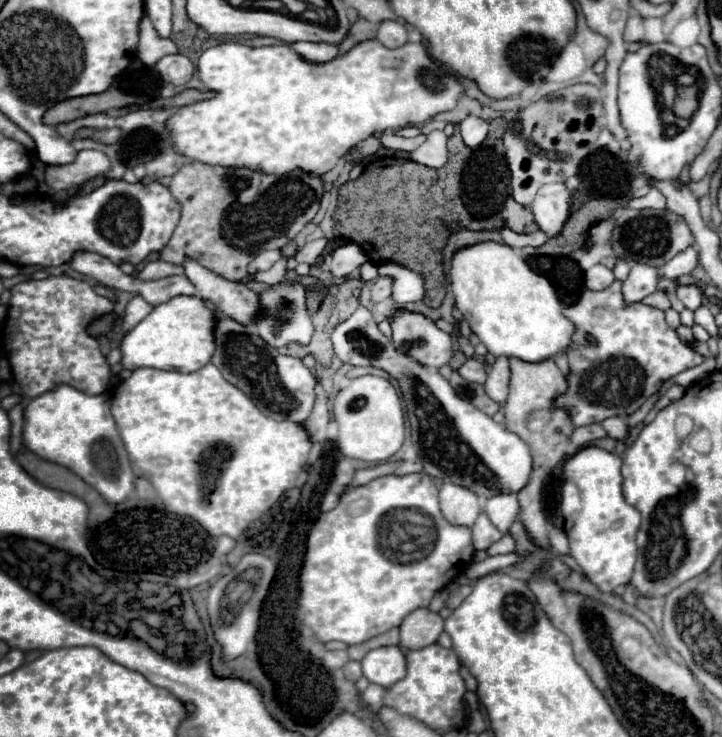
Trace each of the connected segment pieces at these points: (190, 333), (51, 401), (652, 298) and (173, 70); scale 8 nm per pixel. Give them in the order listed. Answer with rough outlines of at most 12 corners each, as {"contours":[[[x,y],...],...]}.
{"contours":[[[196,296],[156,306],[120,344],[122,366],[196,372],[212,314]],[[56,386],[28,402],[22,438],[106,502],[134,474],[104,394]],[[656,290],[642,302],[660,310],[670,308],[666,292]],[[182,54],[164,56],[156,70],[164,82],[186,84],[196,66]]]}

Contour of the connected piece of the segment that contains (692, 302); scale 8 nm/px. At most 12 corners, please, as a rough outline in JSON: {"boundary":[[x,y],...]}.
{"boundary":[[696,284],[676,286],[676,294],[690,310],[702,306]]}

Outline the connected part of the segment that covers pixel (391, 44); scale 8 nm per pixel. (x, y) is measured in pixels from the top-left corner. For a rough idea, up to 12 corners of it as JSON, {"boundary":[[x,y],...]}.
{"boundary":[[382,22],[378,42],[388,48],[404,46],[408,30],[400,22]]}

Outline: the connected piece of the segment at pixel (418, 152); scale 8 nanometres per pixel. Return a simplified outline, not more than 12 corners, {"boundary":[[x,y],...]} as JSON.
{"boundary":[[442,130],[410,154],[418,164],[440,168],[448,156],[448,136]]}

